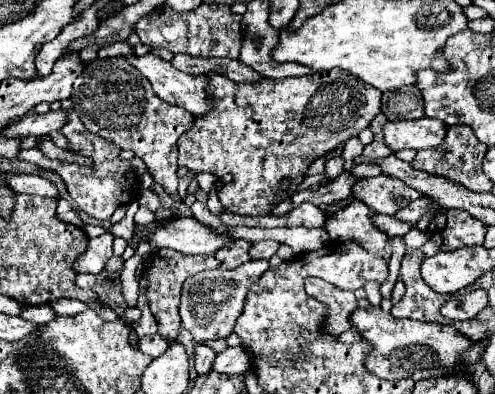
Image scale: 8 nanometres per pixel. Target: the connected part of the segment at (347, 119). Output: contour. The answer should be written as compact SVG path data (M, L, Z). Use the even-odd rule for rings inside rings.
M338 68L326 70L326 72L314 72L304 78L286 78L286 80L270 80L262 78L256 84L236 84L232 80L226 80L226 76L210 72L206 94L210 96L210 112L196 116L194 126L190 132L184 132L178 138L178 164L192 170L192 172L208 172L214 176L232 174L234 182L226 184L220 192L222 204L228 212L240 214L240 216L266 216L272 210L272 204L276 198L288 200L296 186L304 180L310 164L336 150L338 144L350 140L352 136L360 134L364 128L370 126L370 122L380 112L380 96L376 88L370 88L370 84L362 84L356 76L350 76L348 72L342 72Z

